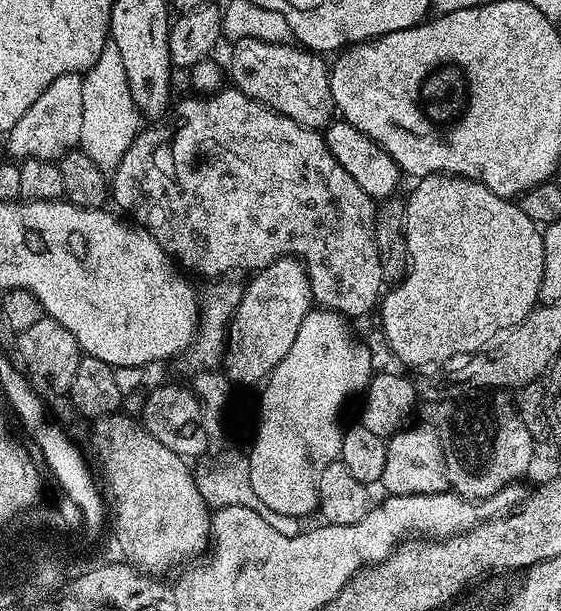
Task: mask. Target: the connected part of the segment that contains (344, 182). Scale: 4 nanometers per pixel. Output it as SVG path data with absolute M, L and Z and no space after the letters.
M219 88L211 93L196 96L200 98L186 98L179 106L177 103L169 111L168 116L161 119L160 124L151 125L154 126L151 130L143 129L128 148L128 152L124 152L118 167L112 171L112 202L119 206L117 209L123 215L131 214L126 216L148 231L156 240L156 244L160 244L160 248L164 248L164 252L169 254L179 267L187 271L195 270L196 273L203 274L206 280L222 280L227 276L238 276L234 274L240 273L241 270L257 272L273 264L277 258L293 256L306 267L306 274L310 278L310 293L313 301L321 309L334 310L350 320L368 313L373 306L375 309L384 290L382 265L374 239L375 199L370 198L368 192L364 192L364 188L360 188L360 184L356 184L356 180L352 180L352 176L344 172L344 168L340 168L336 156L328 152L326 139L319 131L296 124L296 120L252 100L236 88L226 89Z

